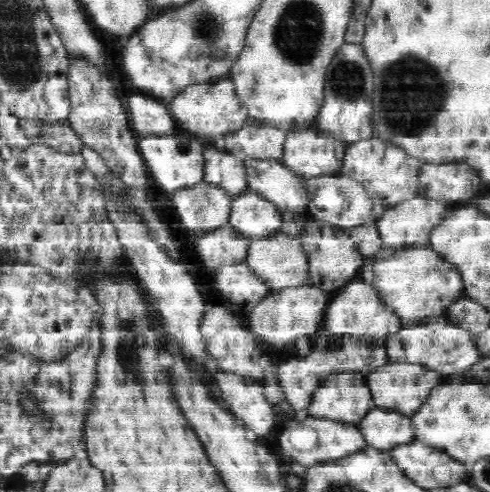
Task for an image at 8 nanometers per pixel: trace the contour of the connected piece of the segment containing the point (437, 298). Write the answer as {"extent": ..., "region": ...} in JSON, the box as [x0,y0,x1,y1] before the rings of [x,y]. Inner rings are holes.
{"extent":[372,245,466,325],"region":[[[413,245],[410,250],[398,251],[396,254],[392,251],[384,252],[380,258],[375,259],[373,262],[378,262],[372,268],[374,270],[374,274],[372,274],[374,286],[376,286],[380,298],[382,298],[387,307],[394,309],[402,325],[410,325],[427,320],[430,317],[446,315],[446,310],[450,306],[458,302],[461,297],[466,296],[463,291],[463,281],[458,270],[455,270],[453,265],[445,262],[430,246]]]}

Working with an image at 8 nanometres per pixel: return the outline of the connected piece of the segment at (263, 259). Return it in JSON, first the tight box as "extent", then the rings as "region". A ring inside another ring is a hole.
{"extent":[248,232,309,292],"region":[[[274,232],[268,238],[252,240],[249,244],[248,267],[271,288],[272,292],[280,292],[284,288],[309,285],[309,263],[302,244],[296,238]]]}

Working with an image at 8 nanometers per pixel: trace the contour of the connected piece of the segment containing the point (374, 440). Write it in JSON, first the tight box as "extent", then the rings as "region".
{"extent":[359,407,415,450],"region":[[[374,407],[359,422],[359,429],[367,444],[378,450],[391,450],[415,438],[411,417],[386,408]]]}

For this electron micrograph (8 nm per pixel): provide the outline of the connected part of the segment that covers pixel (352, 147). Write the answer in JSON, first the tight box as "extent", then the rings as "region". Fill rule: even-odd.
{"extent":[340,135,423,208],"region":[[[374,135],[372,138],[349,143],[340,174],[351,176],[366,189],[373,203],[388,208],[399,202],[412,200],[419,194],[418,172],[423,164],[423,160],[410,156],[399,145],[392,144],[390,141],[382,142]]]}

